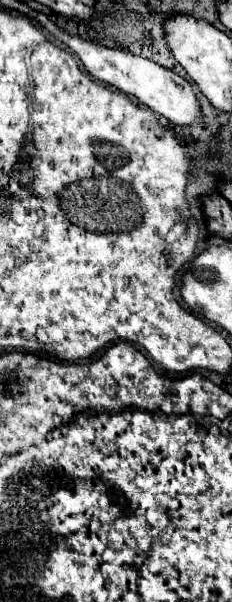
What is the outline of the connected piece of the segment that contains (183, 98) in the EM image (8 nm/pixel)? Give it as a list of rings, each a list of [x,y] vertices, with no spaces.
[[[52,22],[52,36],[62,40],[72,52],[78,54],[78,58],[82,60],[82,64],[84,64],[84,68],[90,76],[94,76],[96,80],[100,80],[104,84],[110,84],[110,86],[126,92],[126,94],[136,96],[142,104],[150,106],[156,114],[168,118],[170,122],[186,126],[186,124],[192,124],[200,118],[200,104],[196,100],[196,94],[194,94],[192,86],[182,76],[178,76],[176,72],[172,72],[172,70],[168,70],[168,68],[164,68],[164,66],[160,66],[152,60],[136,56],[128,50],[106,48],[102,44],[82,40],[80,36],[72,36],[66,30],[58,28],[54,22]]]

